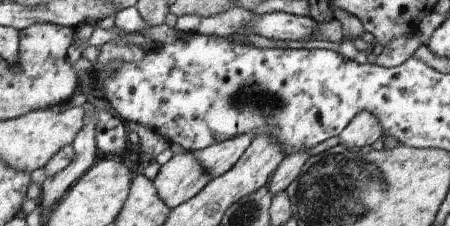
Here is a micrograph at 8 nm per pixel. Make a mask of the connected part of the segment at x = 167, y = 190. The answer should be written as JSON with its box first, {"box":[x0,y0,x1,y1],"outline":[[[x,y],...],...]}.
{"box":[152,150,211,209],"outline":[[[182,150],[161,165],[152,182],[165,204],[174,209],[203,191],[211,182],[211,176],[193,152]]]}

